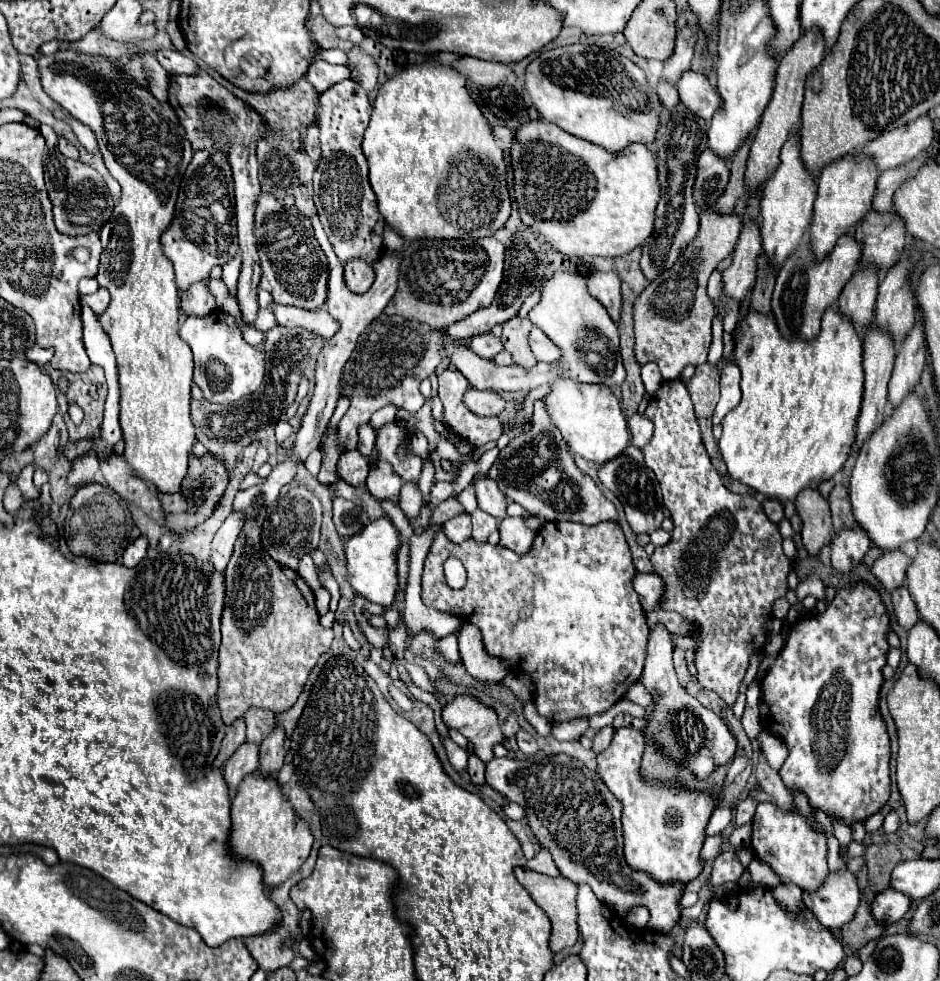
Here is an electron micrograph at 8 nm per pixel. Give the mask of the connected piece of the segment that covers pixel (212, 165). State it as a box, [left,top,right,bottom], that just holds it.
[160,150,240,290]

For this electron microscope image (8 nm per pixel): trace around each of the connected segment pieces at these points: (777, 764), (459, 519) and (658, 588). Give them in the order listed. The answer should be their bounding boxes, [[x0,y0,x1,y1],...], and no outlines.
[[756,730,788,771],[442,514,470,544],[632,572,664,612]]

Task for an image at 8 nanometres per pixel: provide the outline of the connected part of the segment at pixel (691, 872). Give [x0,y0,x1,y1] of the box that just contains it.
[598,728,716,884]

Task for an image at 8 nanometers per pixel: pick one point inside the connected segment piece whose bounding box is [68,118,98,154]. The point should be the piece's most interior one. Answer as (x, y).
(85, 135)

